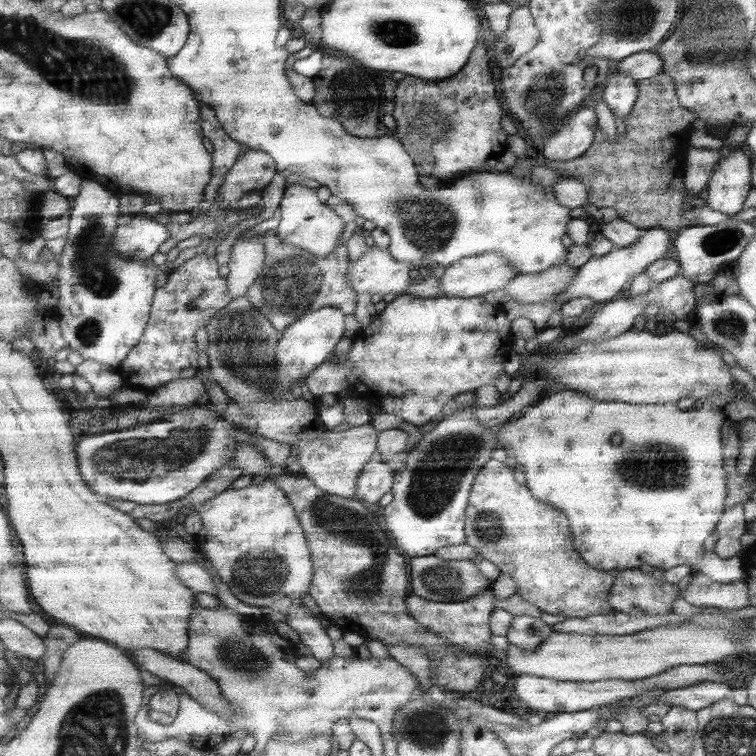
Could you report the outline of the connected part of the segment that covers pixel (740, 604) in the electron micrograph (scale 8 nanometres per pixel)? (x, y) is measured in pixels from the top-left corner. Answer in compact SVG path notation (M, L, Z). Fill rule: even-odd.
M691 574L691 584L681 592L681 600L695 608L721 608L721 610L741 610L751 606L747 598L747 588L741 580L731 584L713 584L705 574Z

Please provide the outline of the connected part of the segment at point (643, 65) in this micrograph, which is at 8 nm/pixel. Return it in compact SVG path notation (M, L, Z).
M637 52L613 66L613 74L623 74L635 80L649 80L663 72L663 60L655 52Z

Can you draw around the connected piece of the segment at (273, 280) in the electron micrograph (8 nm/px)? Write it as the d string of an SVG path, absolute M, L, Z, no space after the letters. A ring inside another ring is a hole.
M251 228L239 232L241 240L251 240L257 238L265 244L267 260L265 260L265 270L263 274L263 288L261 294L247 294L249 300L253 300L253 306L261 310L277 330L287 330L291 328L297 320L303 316L323 310L323 308L341 308L347 316L355 314L357 304L359 304L359 292L353 288L349 282L349 268L351 268L351 258L349 258L349 248L347 242L341 240L337 250L331 252L331 256L317 256L309 254L309 250L301 250L293 244L287 244L281 240L279 234L265 232L265 234L253 234L249 232Z

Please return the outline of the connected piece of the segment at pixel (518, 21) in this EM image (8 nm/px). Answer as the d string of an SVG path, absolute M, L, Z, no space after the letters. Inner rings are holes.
M523 6L513 10L509 18L509 28L495 42L495 60L501 70L517 64L525 54L529 54L539 44L539 28L535 26L535 18L531 14L531 6Z

